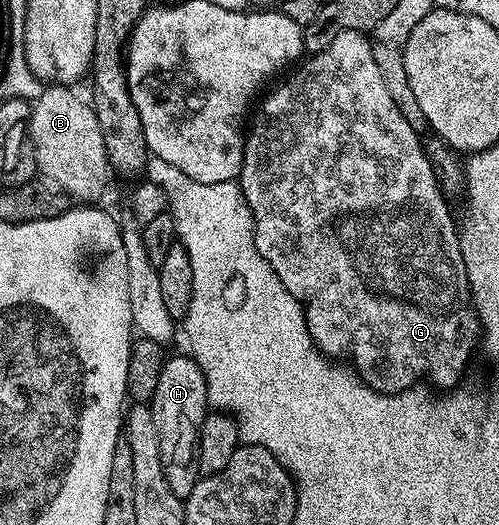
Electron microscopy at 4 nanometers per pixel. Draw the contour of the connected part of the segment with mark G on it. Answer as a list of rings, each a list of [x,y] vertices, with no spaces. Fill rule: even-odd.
[[[351,29],[340,31],[324,52],[313,54],[309,60],[299,73],[292,74],[275,93],[267,95],[258,118],[255,121],[253,118],[246,134],[240,184],[254,216],[256,247],[272,271],[276,271],[280,283],[284,283],[284,287],[295,297],[306,300],[306,326],[314,344],[327,358],[335,359],[341,353],[350,353],[358,376],[379,393],[400,393],[418,383],[421,377],[430,377],[432,384],[439,385],[439,390],[453,390],[461,382],[458,380],[470,361],[474,344],[479,344],[480,326],[478,311],[470,300],[470,284],[462,258],[460,233],[456,225],[454,229],[454,217],[442,198],[444,190],[434,171],[434,164],[426,154],[423,138],[418,138],[419,130],[414,129],[408,119],[404,119],[400,107],[396,107],[396,102],[392,100],[392,94],[380,75],[380,67],[376,67],[374,45],[366,33]]]

